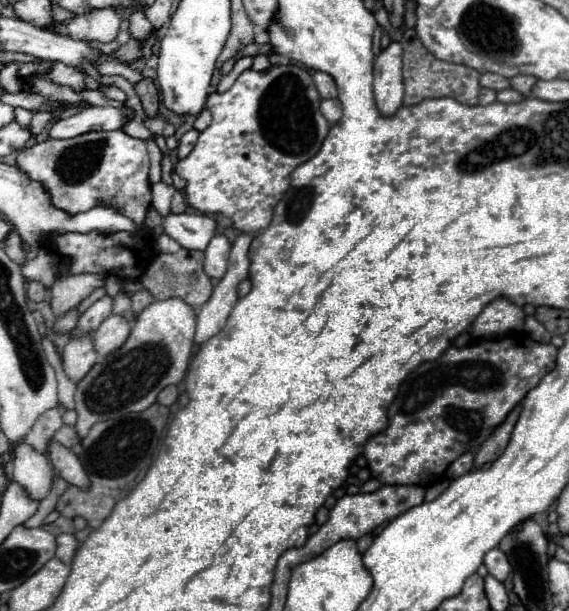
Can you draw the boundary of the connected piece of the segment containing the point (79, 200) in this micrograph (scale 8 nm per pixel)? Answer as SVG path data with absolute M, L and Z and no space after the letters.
M123 130L115 132L87 132L69 140L45 140L41 144L33 144L29 148L19 150L17 166L39 184L45 184L53 206L65 212L87 212L93 204L113 204L113 208L121 208L125 216L129 216L139 228L145 226L145 216L151 206L151 184L149 184L149 156L145 142L139 138L127 136Z

